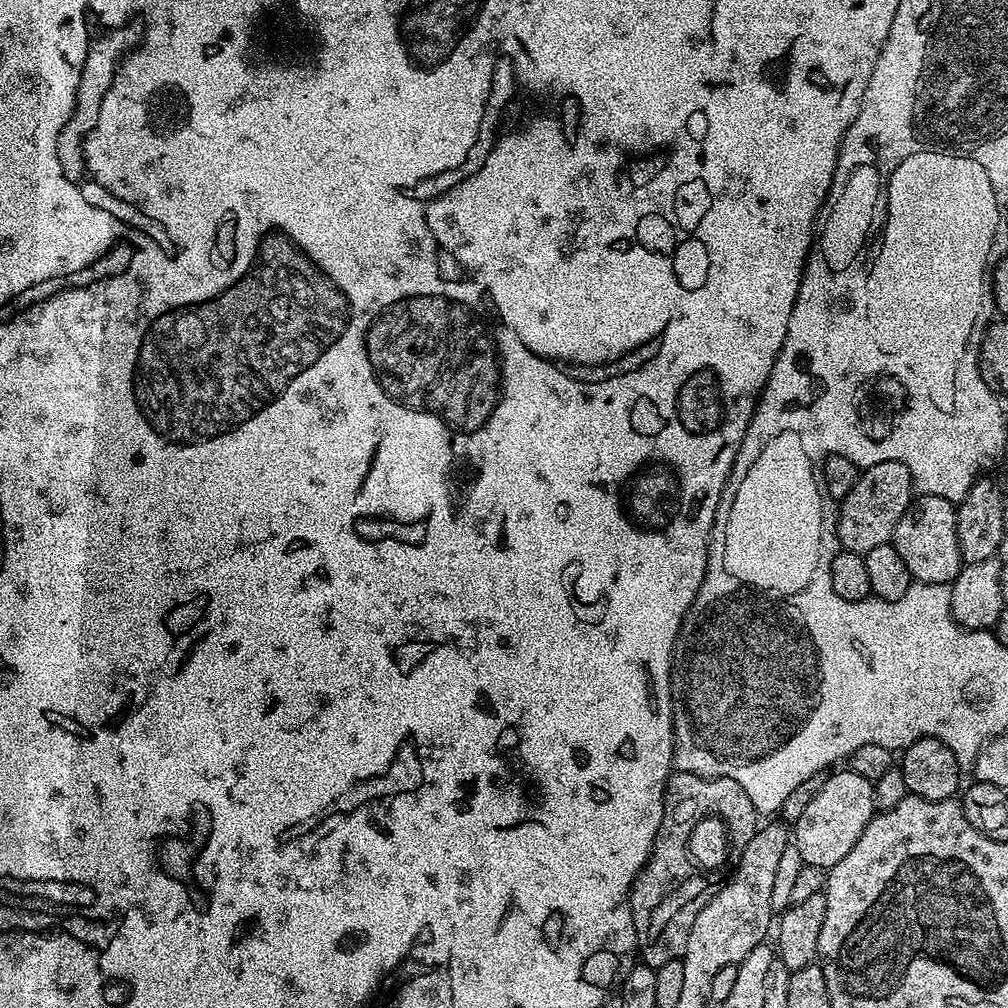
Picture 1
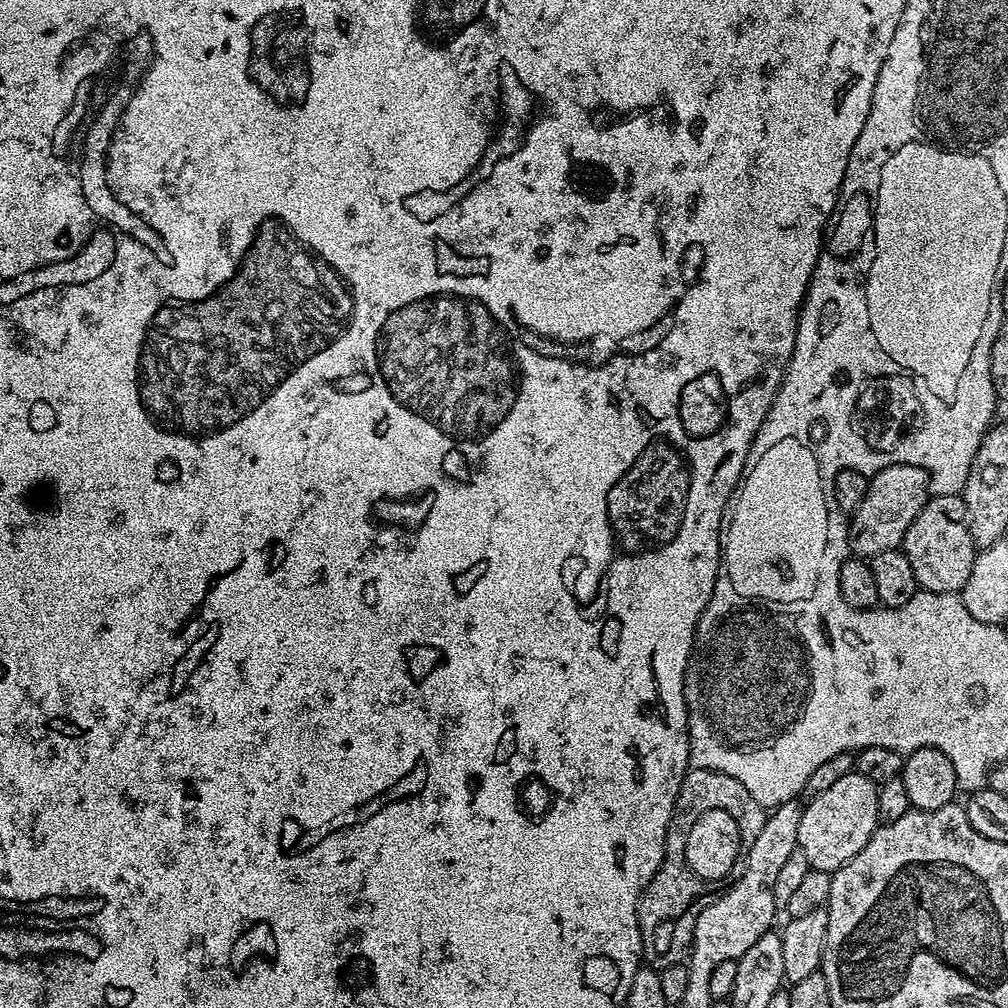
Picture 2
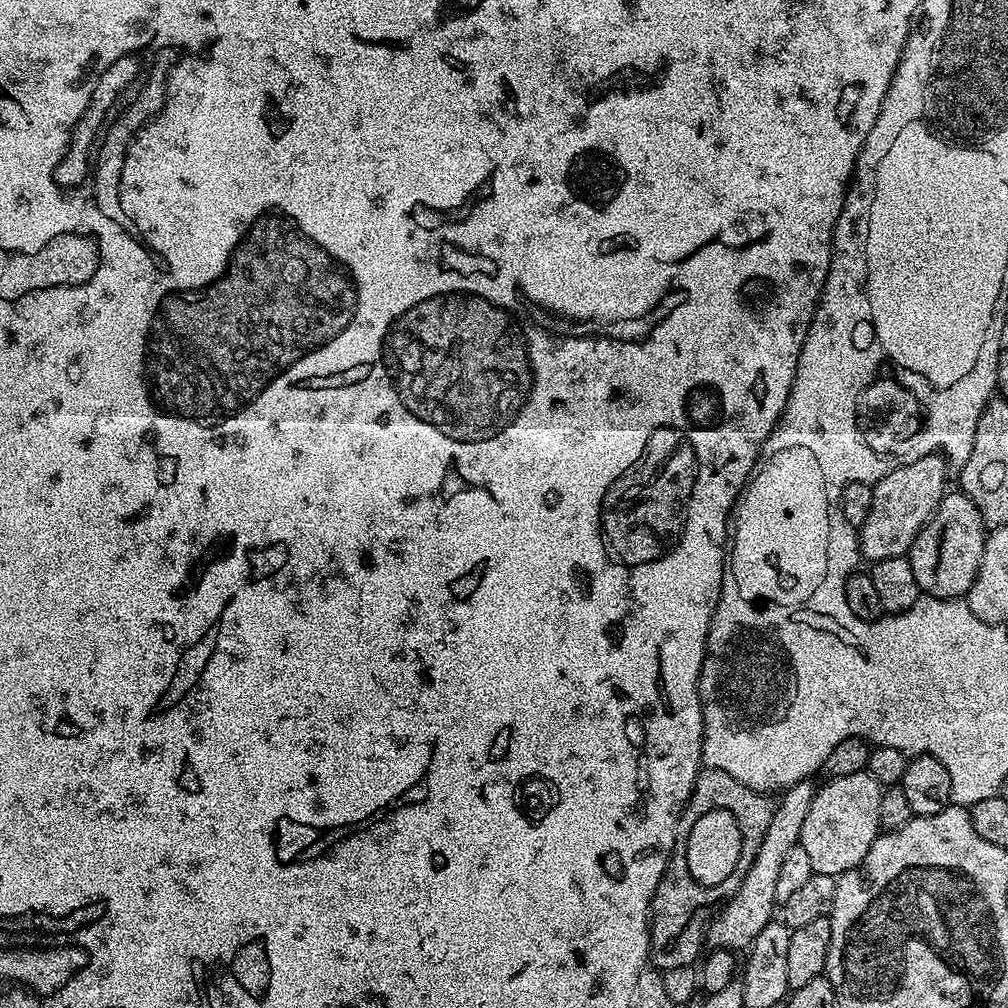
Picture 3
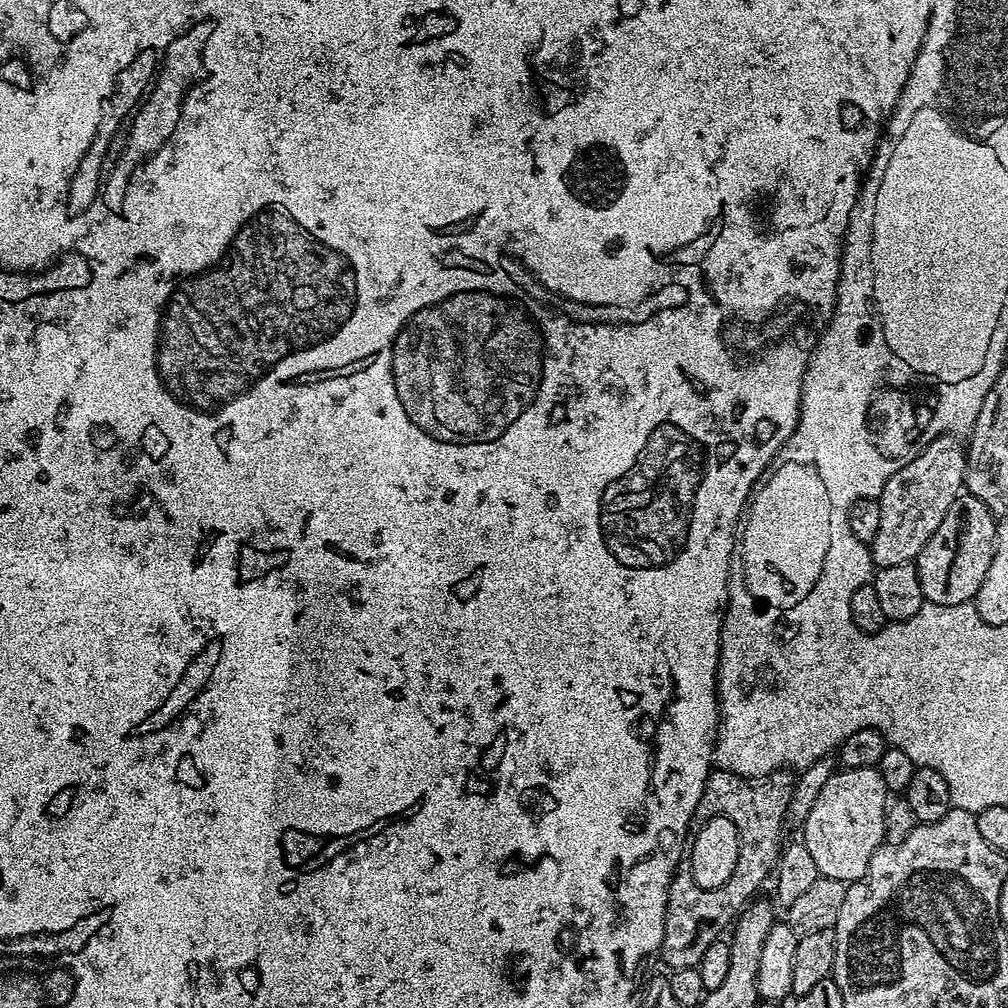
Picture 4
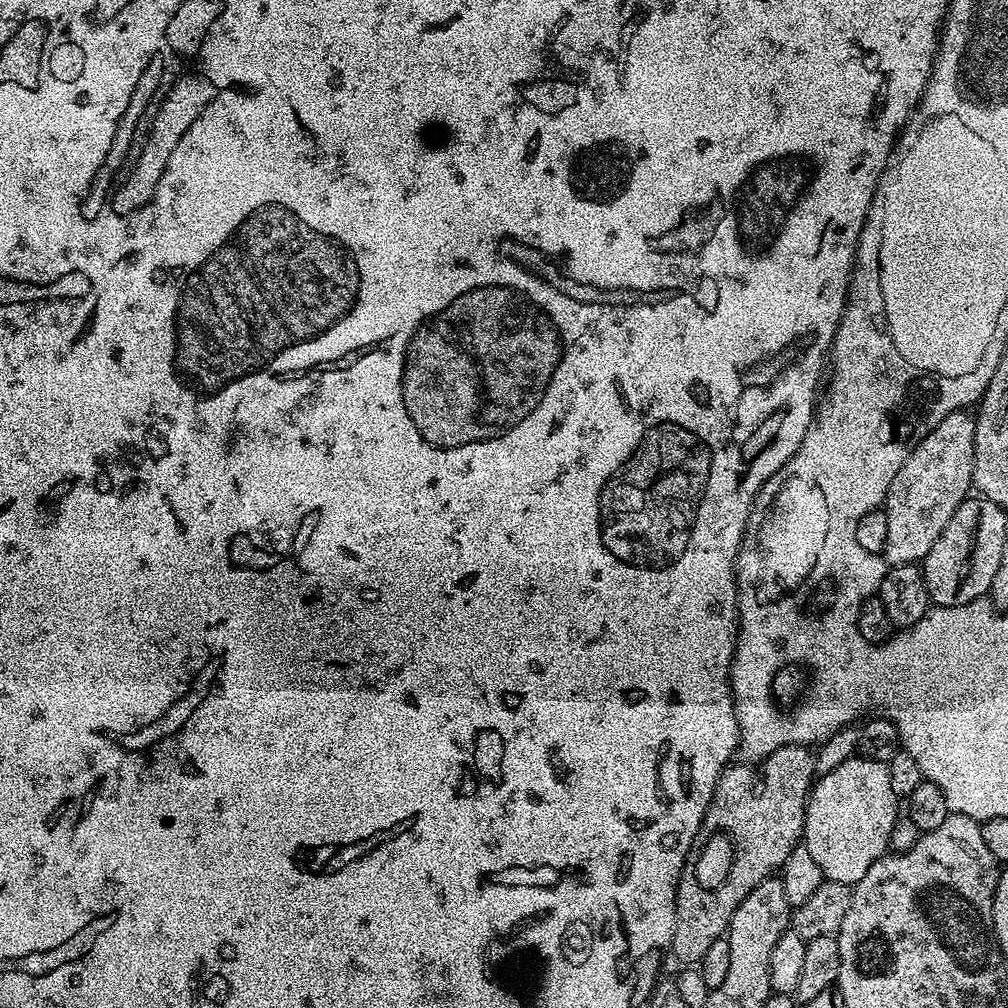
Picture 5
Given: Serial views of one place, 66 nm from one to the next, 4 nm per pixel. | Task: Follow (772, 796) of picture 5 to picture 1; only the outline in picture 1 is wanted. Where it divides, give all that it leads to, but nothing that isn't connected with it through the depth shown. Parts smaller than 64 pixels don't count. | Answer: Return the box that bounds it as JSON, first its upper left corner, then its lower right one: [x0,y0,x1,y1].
[630,771,758,969]

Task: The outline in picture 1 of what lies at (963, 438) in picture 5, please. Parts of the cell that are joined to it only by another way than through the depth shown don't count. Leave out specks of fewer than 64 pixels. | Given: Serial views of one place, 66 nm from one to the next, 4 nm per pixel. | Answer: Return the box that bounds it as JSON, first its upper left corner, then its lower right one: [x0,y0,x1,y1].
[836,462,914,554]

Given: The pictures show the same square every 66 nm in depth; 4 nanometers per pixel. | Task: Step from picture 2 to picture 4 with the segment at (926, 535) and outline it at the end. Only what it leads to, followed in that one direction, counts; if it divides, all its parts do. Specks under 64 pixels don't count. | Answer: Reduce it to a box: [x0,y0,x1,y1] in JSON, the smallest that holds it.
[914,494,997,606]

